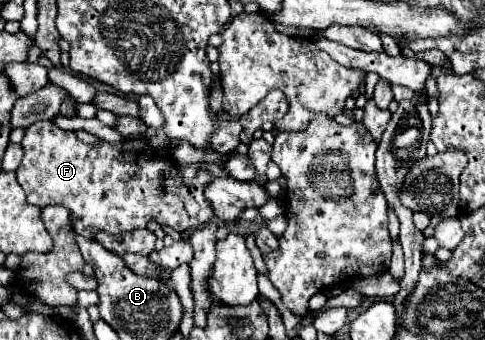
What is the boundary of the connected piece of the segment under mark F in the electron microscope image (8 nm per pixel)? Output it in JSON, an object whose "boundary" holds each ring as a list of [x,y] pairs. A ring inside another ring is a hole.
{"boundary":[[[45,120],[45,122],[35,122],[25,130],[21,146],[25,150],[25,156],[21,166],[17,168],[17,180],[27,194],[27,202],[39,208],[49,204],[65,206],[67,210],[71,210],[75,232],[83,238],[95,240],[95,232],[99,230],[111,234],[123,234],[135,228],[145,228],[147,222],[151,220],[157,220],[161,226],[167,224],[177,232],[185,232],[185,230],[195,230],[197,226],[203,226],[213,218],[211,202],[203,194],[205,186],[213,180],[213,176],[205,168],[199,168],[193,182],[185,184],[181,180],[181,166],[175,164],[171,156],[169,158],[163,156],[165,150],[163,146],[153,148],[145,138],[121,140],[117,144],[101,142],[101,146],[91,148],[85,142],[81,142],[75,136],[75,132],[61,130],[51,120]]]}

